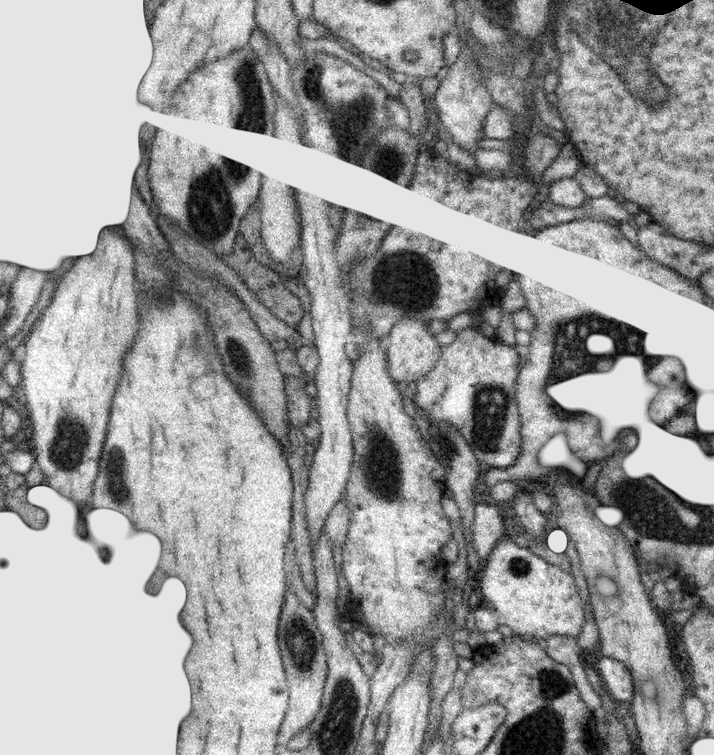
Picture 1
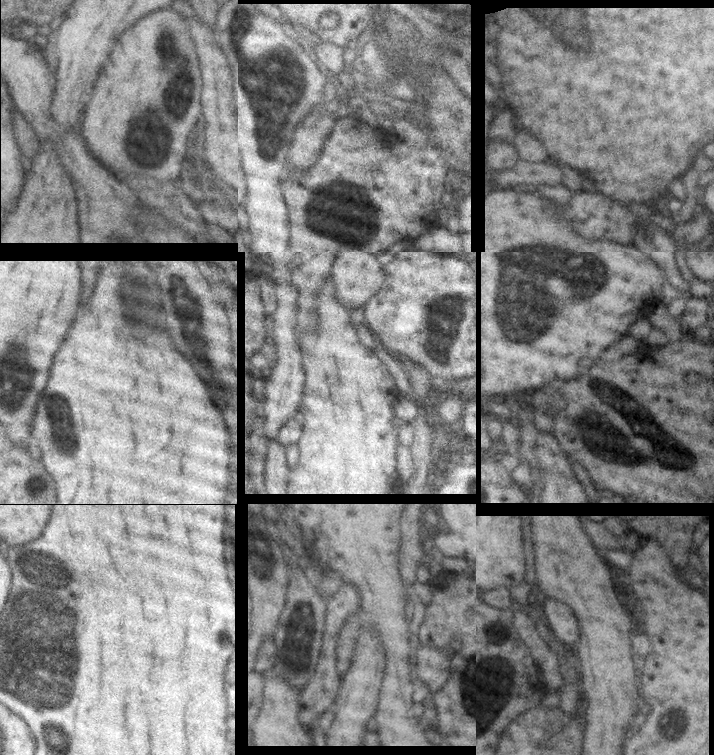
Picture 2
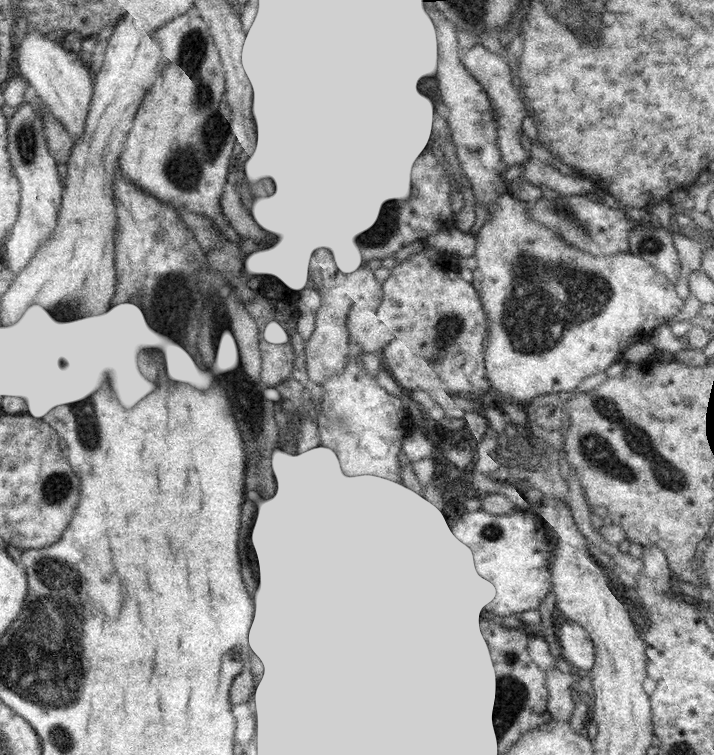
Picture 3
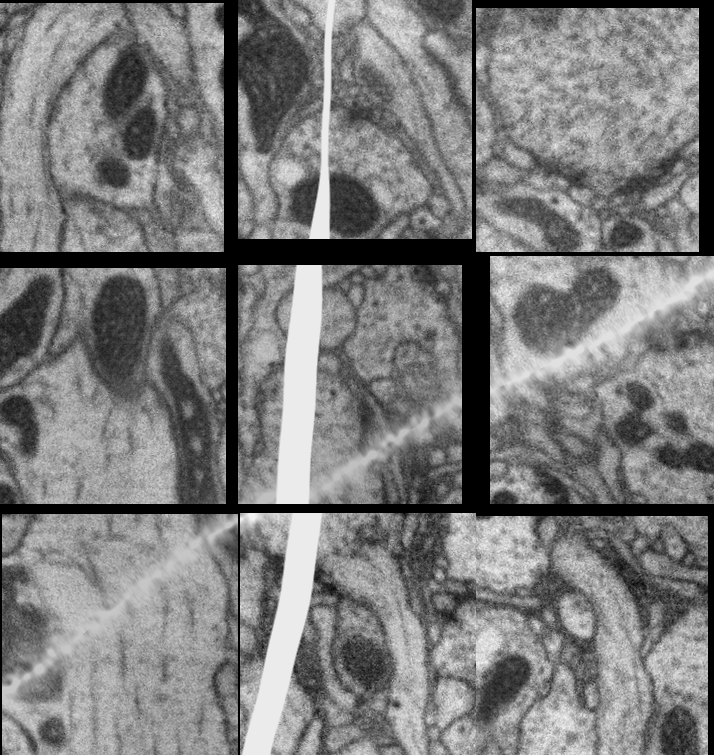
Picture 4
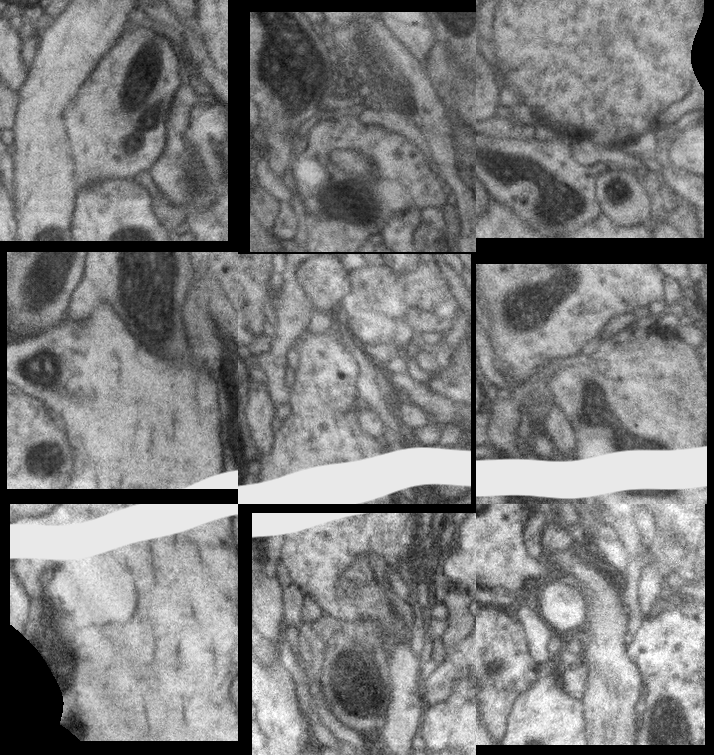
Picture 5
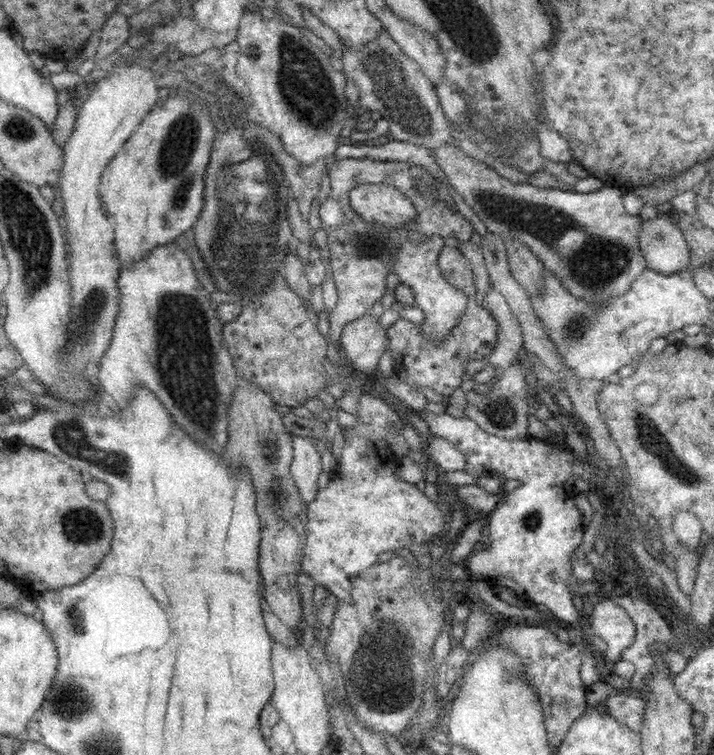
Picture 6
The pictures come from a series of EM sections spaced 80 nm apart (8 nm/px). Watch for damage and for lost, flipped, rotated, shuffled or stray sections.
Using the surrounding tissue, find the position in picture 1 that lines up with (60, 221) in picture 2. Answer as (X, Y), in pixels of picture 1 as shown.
(119, 286)

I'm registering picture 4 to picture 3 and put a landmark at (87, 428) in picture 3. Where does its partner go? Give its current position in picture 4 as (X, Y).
(28, 438)

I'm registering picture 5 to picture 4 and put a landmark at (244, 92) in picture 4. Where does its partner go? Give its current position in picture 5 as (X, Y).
(265, 97)

